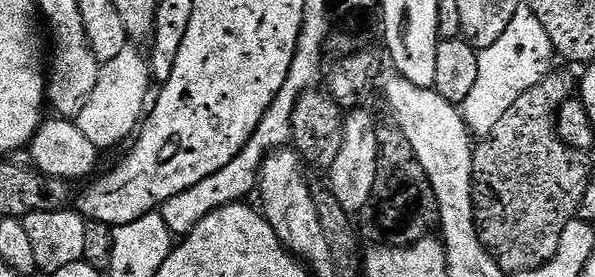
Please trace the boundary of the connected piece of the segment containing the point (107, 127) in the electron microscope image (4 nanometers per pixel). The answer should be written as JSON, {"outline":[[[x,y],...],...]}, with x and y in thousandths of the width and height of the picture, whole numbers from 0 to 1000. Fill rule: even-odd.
{"outline":[[[227,166],[208,173],[198,209],[173,220],[165,310],[134,401],[134,419],[155,444],[153,487],[163,509],[176,505],[182,520],[212,502],[215,473],[222,458],[227,466],[244,430],[245,379],[250,372],[249,314],[257,314],[257,303],[250,206],[244,191],[240,202]]]}

